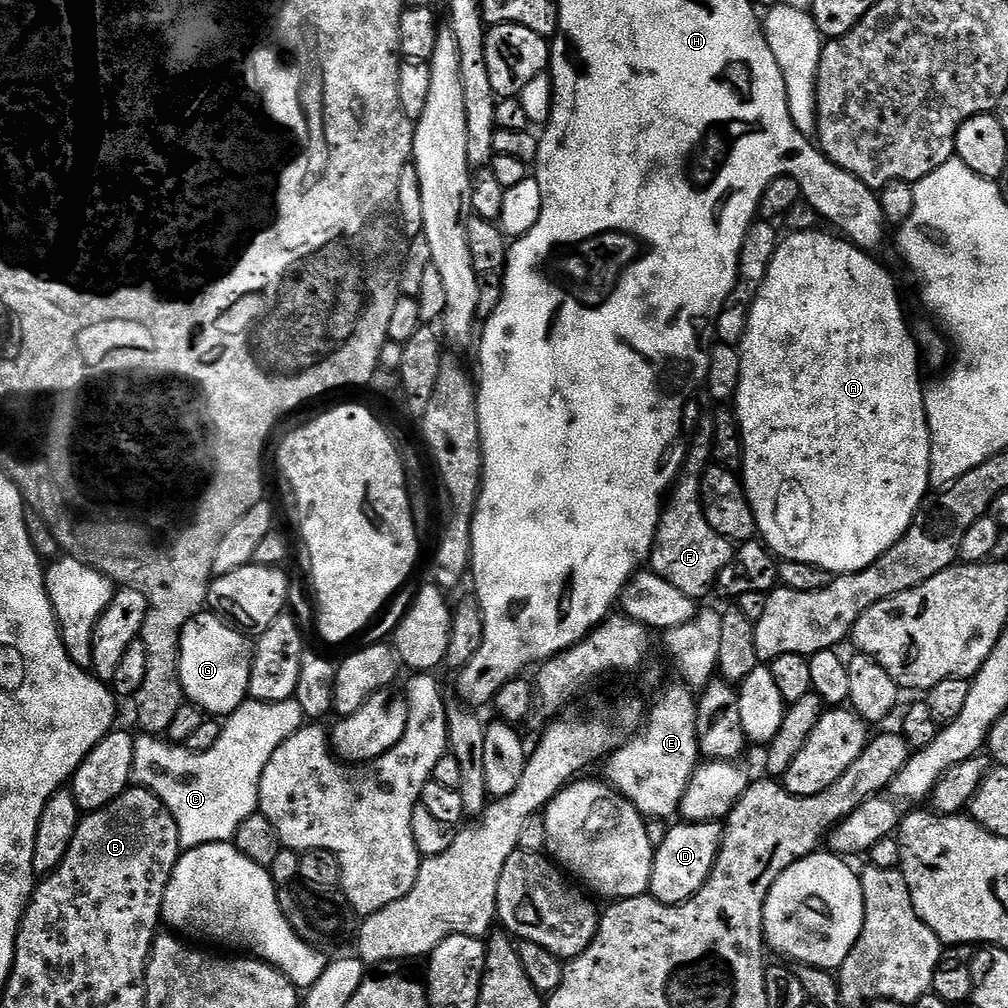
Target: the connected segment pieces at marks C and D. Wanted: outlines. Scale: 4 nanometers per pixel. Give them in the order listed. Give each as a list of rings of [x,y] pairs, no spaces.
[[[249,698],[223,721],[218,742],[205,752],[194,754],[186,746],[165,742],[156,734],[137,735],[131,783],[153,792],[168,807],[178,826],[181,849],[223,844],[258,811],[262,774],[266,762],[274,758],[274,750],[305,724],[302,706],[294,698],[273,704]]]
[[[679,822],[664,836],[664,841],[657,843],[654,848],[652,858],[652,877],[648,883],[648,892],[659,904],[681,904],[686,902],[692,895],[707,882],[712,867],[716,861],[716,856],[720,853],[720,838],[722,828],[719,823],[710,824],[689,824]]]

